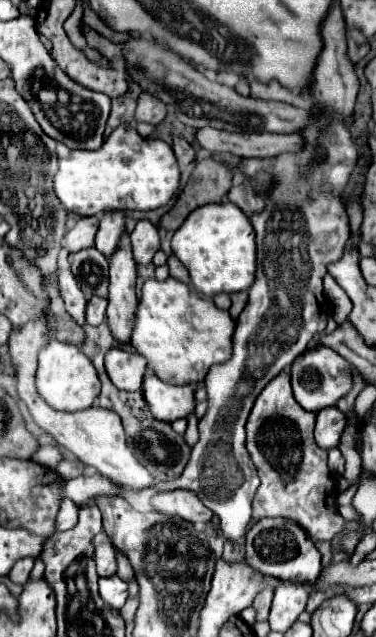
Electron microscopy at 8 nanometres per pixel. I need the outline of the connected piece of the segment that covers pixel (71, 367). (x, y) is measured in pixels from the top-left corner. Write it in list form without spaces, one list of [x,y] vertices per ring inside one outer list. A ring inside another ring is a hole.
[[[51,339],[39,353],[39,371],[37,371],[37,391],[53,409],[85,409],[91,407],[101,391],[101,381],[95,367],[75,345],[61,343]]]

